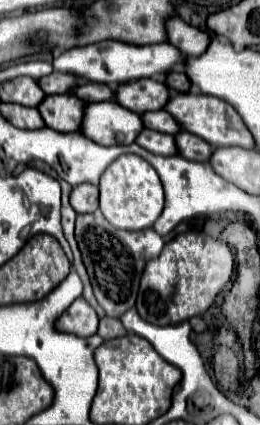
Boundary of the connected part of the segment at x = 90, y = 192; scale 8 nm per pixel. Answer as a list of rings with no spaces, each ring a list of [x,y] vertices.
[[[79,184],[71,190],[71,206],[75,208],[77,214],[87,214],[95,212],[99,206],[99,190],[93,184]]]

